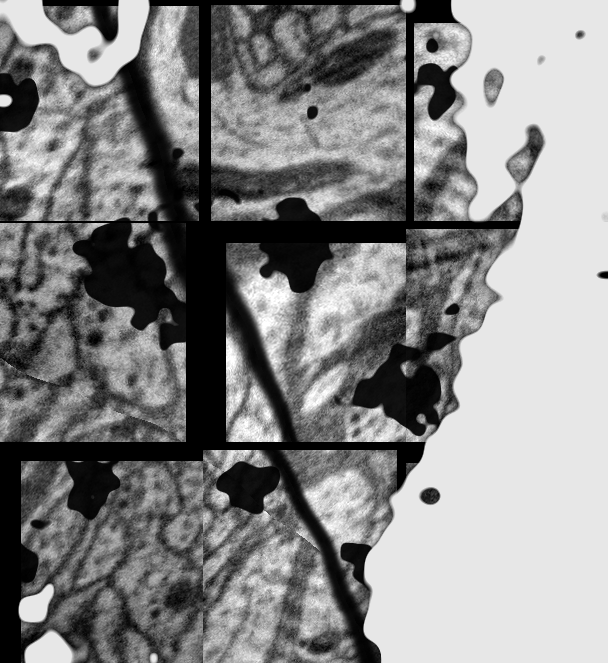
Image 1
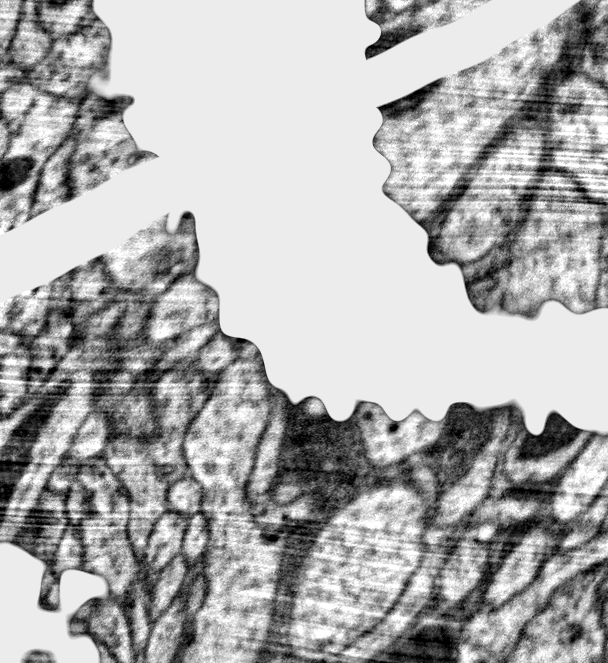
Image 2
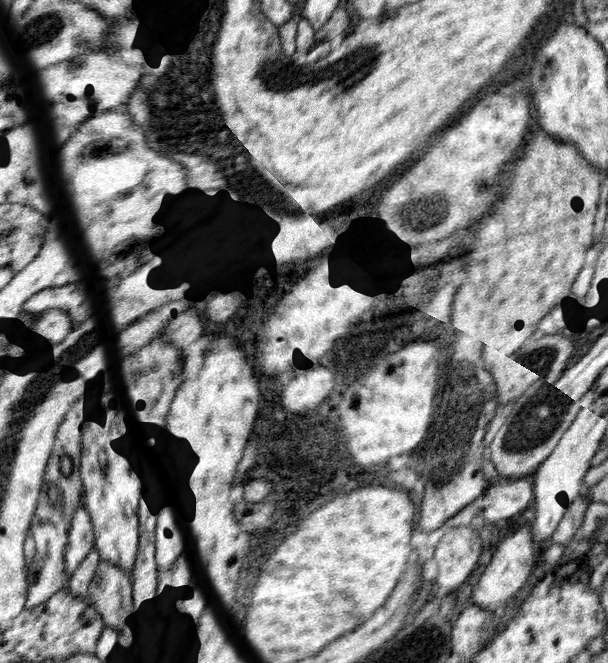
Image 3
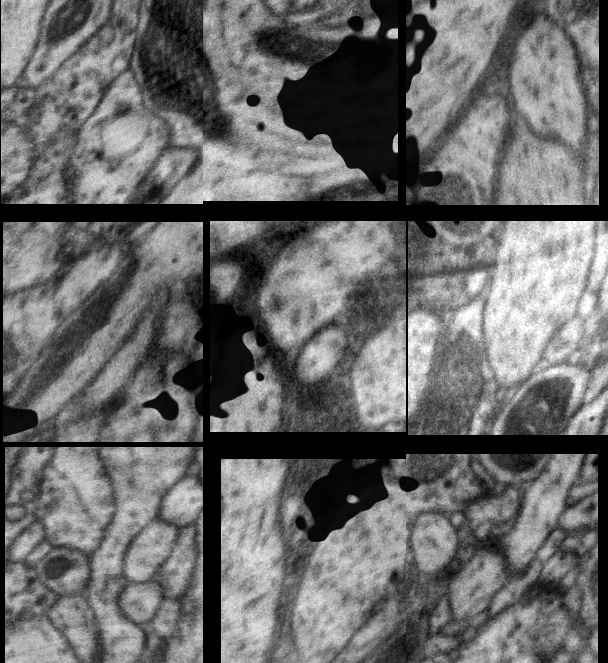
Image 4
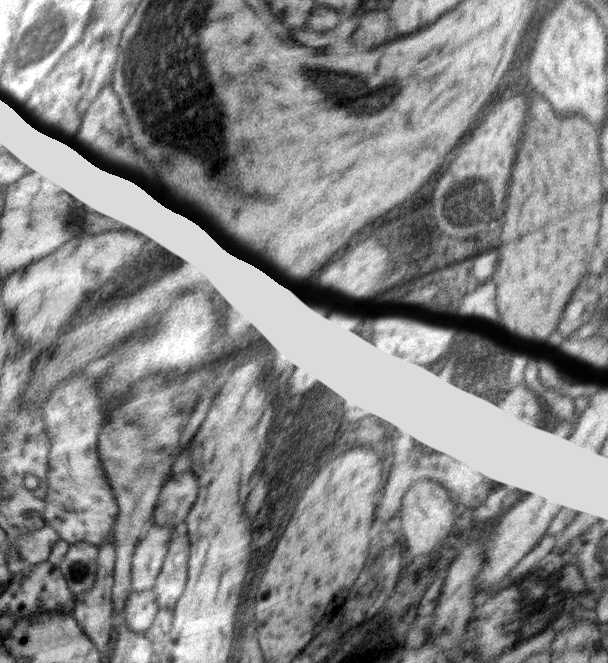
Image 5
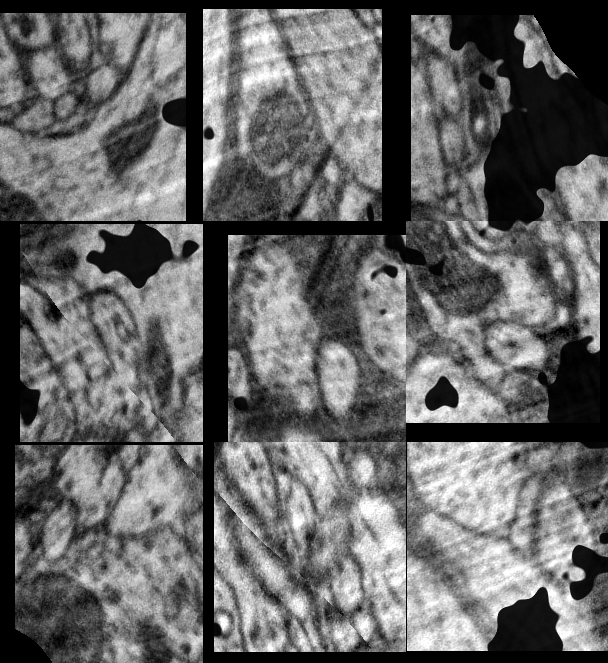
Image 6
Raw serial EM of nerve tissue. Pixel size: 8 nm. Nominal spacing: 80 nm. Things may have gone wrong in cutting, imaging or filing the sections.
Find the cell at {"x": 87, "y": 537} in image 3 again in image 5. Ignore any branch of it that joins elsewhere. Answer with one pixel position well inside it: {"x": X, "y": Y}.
{"x": 34, "y": 548}

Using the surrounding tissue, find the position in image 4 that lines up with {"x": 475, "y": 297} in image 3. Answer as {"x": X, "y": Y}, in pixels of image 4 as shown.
{"x": 499, "y": 313}

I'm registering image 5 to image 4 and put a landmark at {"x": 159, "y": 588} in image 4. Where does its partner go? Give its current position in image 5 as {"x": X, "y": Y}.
{"x": 163, "y": 590}

